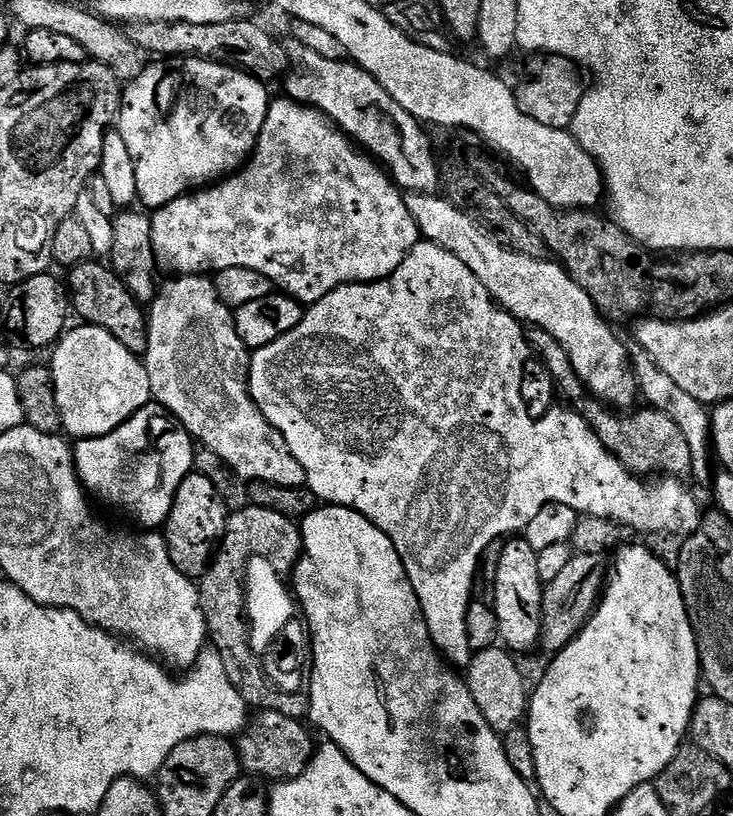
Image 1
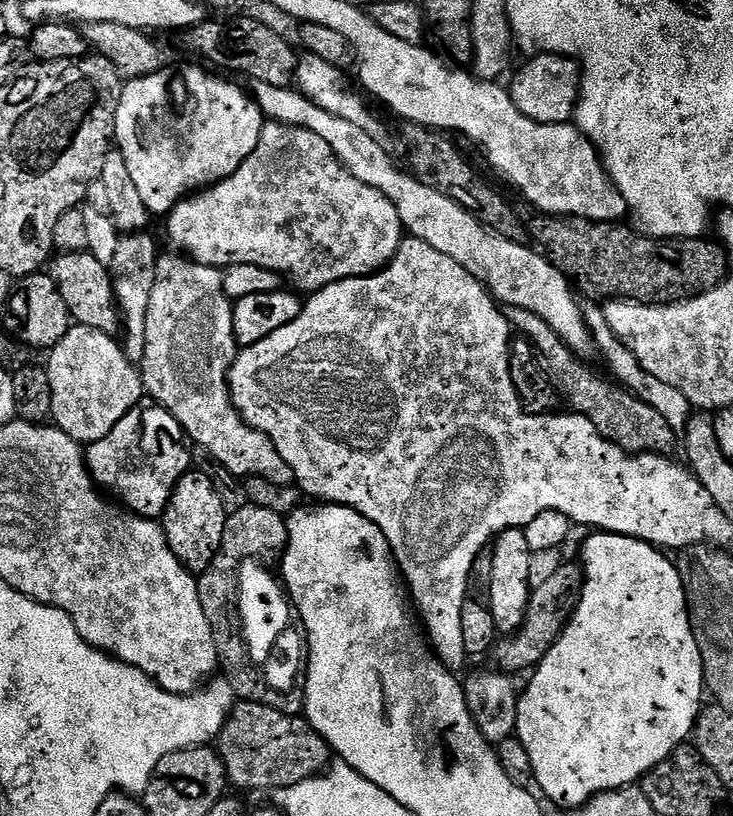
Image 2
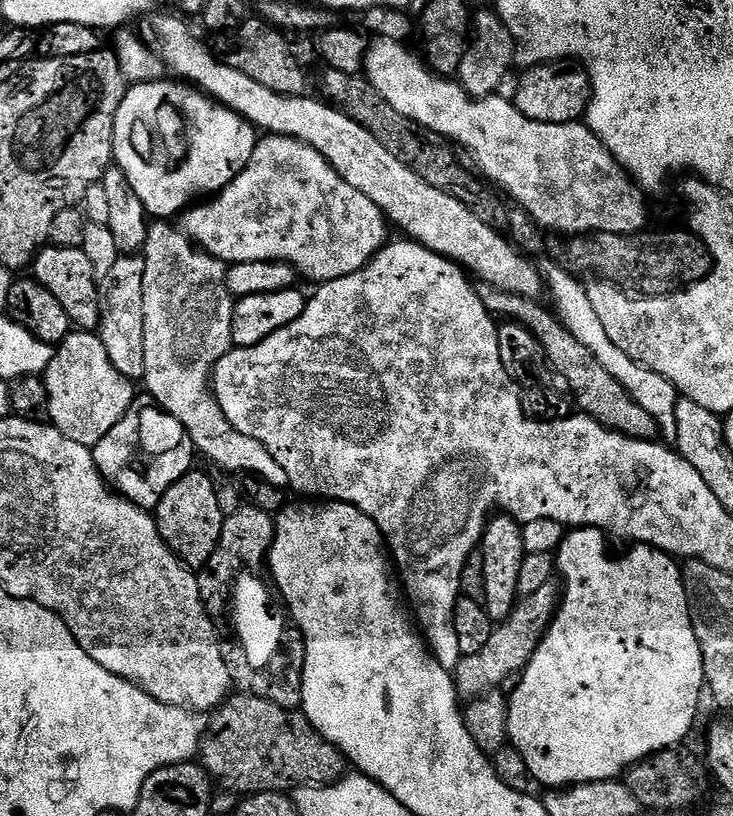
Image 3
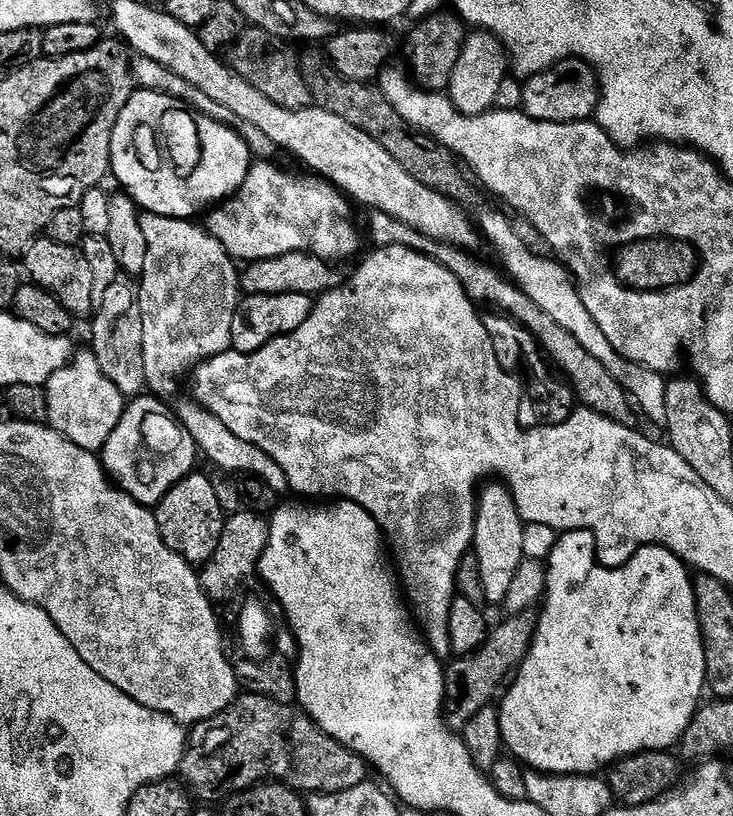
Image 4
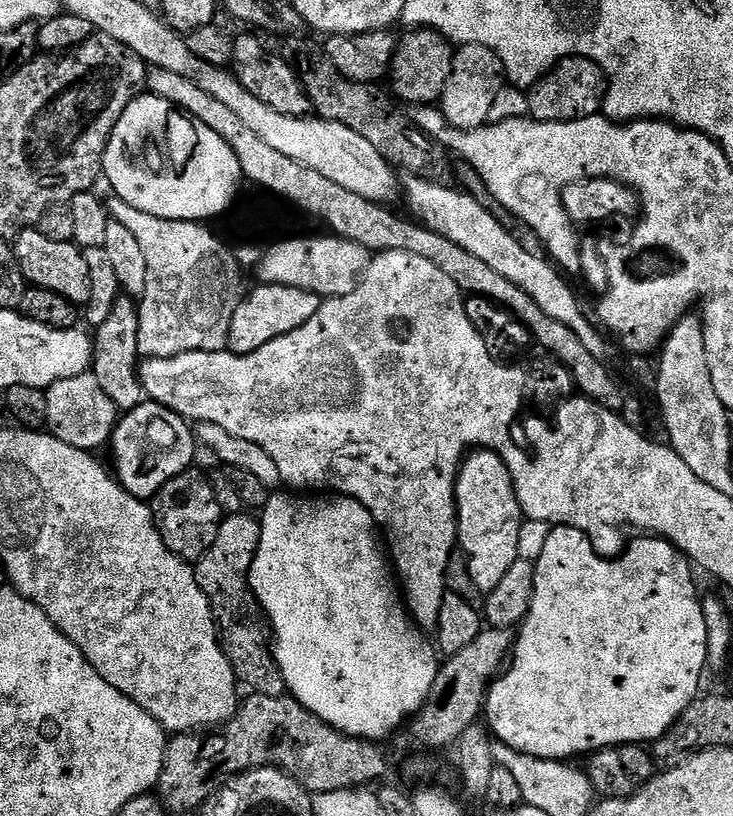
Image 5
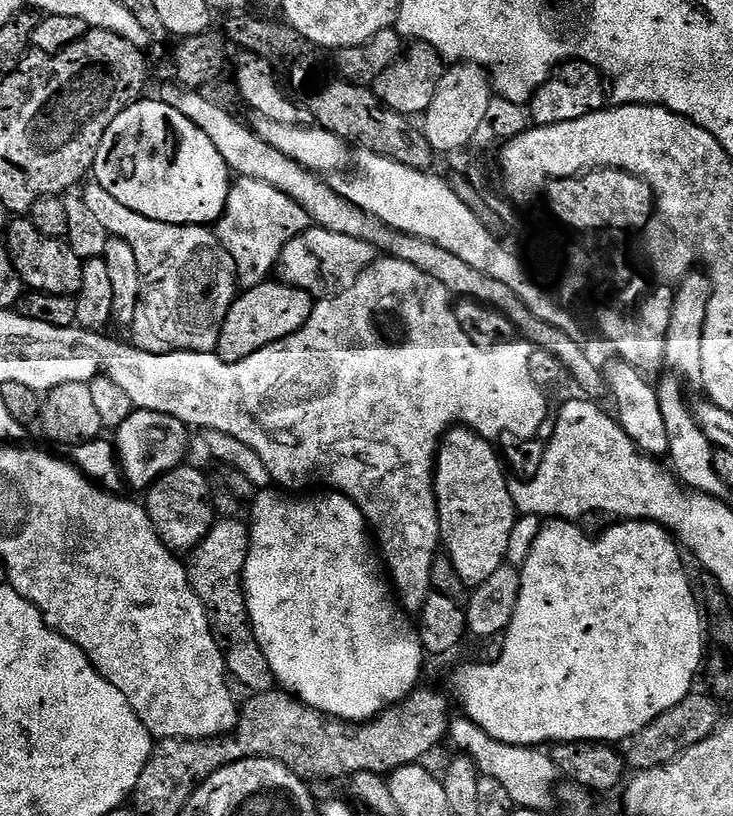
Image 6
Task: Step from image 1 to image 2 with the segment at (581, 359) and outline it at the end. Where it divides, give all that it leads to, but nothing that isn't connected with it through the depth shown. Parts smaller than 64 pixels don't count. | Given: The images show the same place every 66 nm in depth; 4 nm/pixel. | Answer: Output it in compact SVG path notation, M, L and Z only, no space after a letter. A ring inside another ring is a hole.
M255 82L251 87L252 99L269 121L288 124L292 128L308 128L318 134L328 143L330 150L334 150L350 174L354 174L354 178L384 194L394 204L394 210L398 210L405 233L426 242L426 246L434 246L434 250L446 254L446 258L454 258L454 262L461 264L477 282L483 284L501 305L525 308L538 314L542 322L550 322L554 334L558 334L558 338L562 338L577 357L588 358L591 352L593 354L592 334L584 321L581 305L572 297L570 281L548 261L547 256L535 247L528 248L527 243L519 244L494 234L457 200L426 186L407 171L399 172L395 162L388 157L389 149L385 145L374 142L366 130L358 130L358 126L342 122L342 118L334 118L334 114L314 106L314 102L307 100L295 87L279 88L266 82Z

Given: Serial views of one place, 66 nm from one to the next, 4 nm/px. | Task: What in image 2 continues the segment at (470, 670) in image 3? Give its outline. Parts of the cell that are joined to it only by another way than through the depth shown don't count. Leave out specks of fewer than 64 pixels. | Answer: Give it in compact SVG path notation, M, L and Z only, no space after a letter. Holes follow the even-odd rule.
M568 562L561 563L560 569L544 585L531 589L528 597L528 608L524 611L524 624L511 638L504 638L494 649L495 667L505 674L527 673L535 669L545 654L554 646L562 630L572 617L576 603L580 601L580 591L584 585L584 574Z

